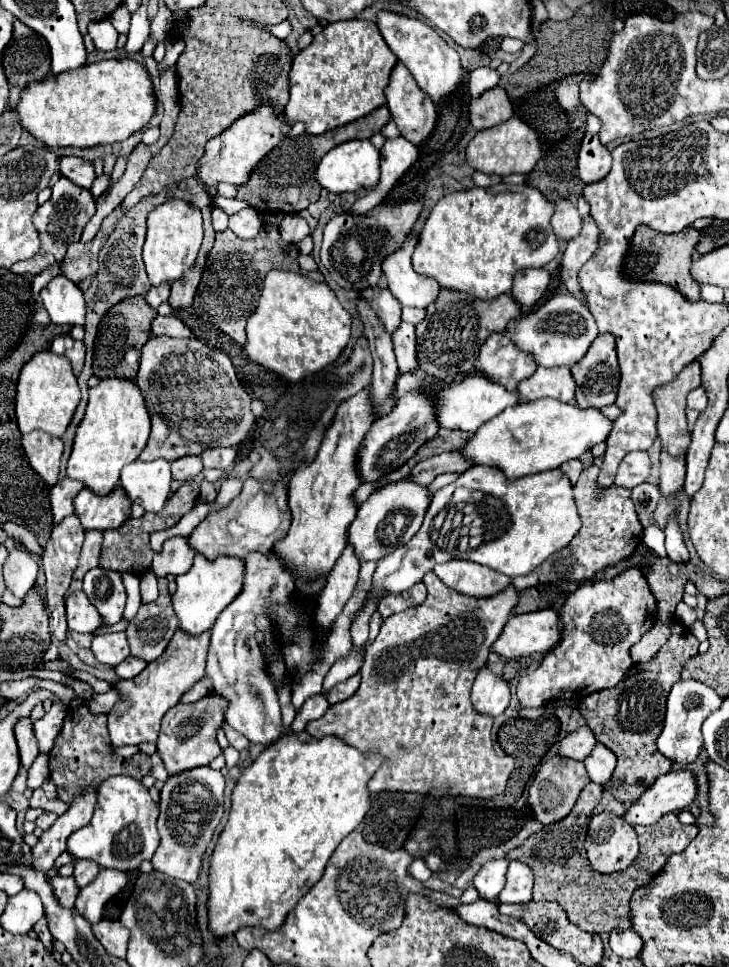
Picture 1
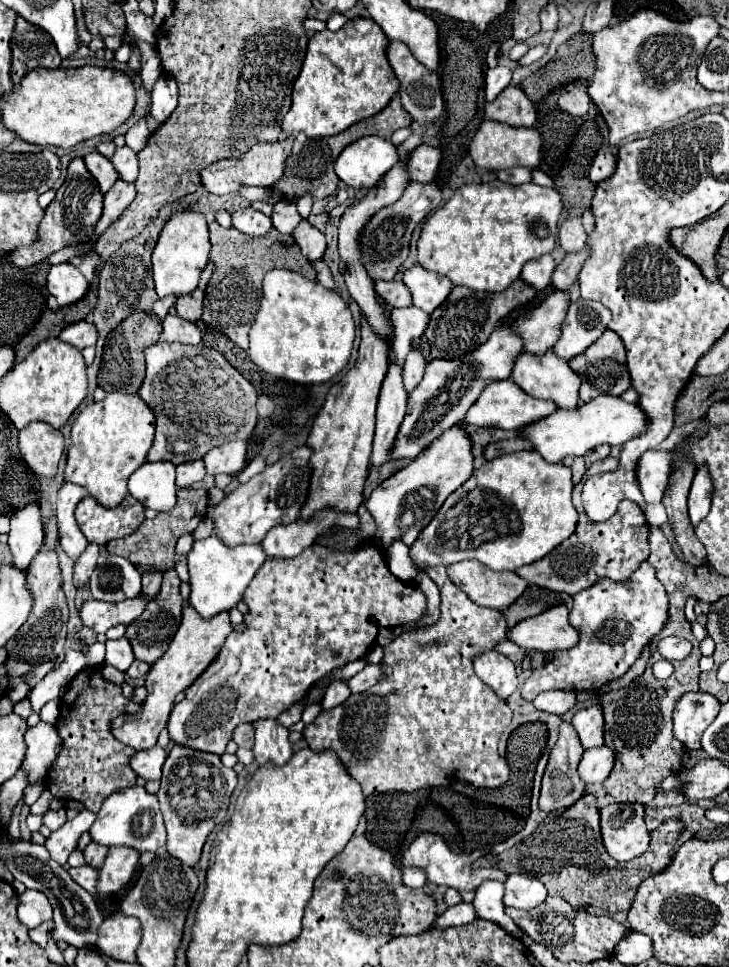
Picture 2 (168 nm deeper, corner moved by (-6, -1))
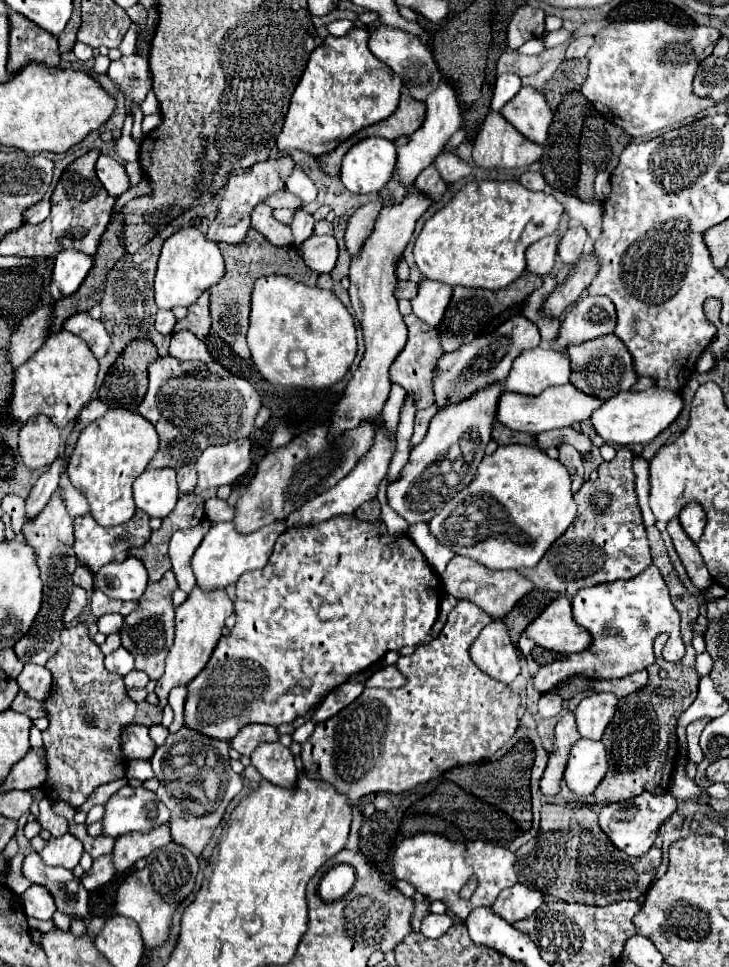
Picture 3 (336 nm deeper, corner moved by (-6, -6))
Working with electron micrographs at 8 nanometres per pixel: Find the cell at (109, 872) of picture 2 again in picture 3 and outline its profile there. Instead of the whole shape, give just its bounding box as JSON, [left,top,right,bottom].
[113,826,169,874]

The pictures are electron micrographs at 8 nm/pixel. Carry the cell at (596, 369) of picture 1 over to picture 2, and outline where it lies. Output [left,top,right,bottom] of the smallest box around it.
[569,329,631,401]

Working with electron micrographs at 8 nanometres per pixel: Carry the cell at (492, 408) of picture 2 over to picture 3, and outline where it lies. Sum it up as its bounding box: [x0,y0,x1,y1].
[497,384,601,434]

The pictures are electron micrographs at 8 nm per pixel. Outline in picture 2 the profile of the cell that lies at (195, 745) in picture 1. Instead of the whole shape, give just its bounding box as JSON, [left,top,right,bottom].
[167,539,427,755]

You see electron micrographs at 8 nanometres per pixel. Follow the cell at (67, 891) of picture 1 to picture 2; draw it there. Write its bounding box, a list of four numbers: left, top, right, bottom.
[69,865,99,895]

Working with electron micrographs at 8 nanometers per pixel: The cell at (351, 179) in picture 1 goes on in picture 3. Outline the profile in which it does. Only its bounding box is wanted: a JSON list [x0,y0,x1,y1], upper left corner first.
[341,136,395,194]

